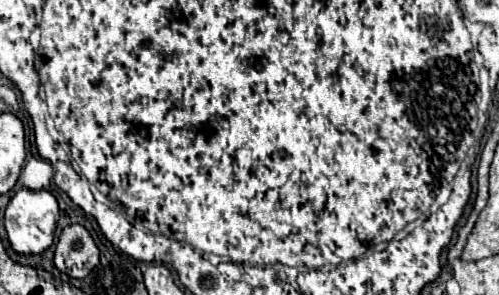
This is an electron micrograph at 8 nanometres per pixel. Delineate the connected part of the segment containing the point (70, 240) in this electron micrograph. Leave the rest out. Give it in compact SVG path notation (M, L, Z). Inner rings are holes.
M83 225L63 229L57 249L55 267L73 279L85 279L99 265L99 249Z

